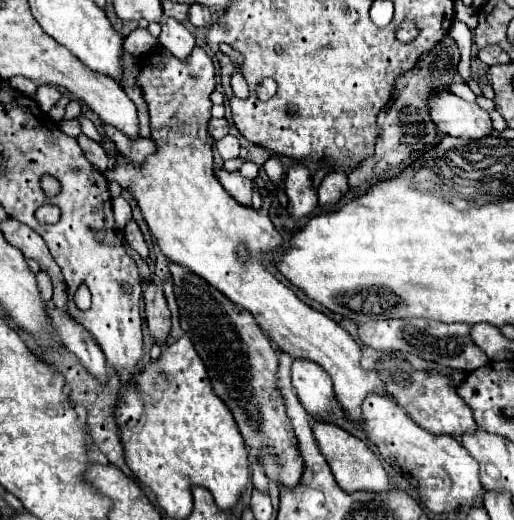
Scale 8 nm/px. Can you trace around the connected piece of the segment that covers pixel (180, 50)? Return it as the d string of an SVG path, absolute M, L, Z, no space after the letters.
M166 17L162 21L162 33L160 33L158 41L162 47L166 47L178 59L186 59L194 49L192 33L180 21L170 19L170 17Z

